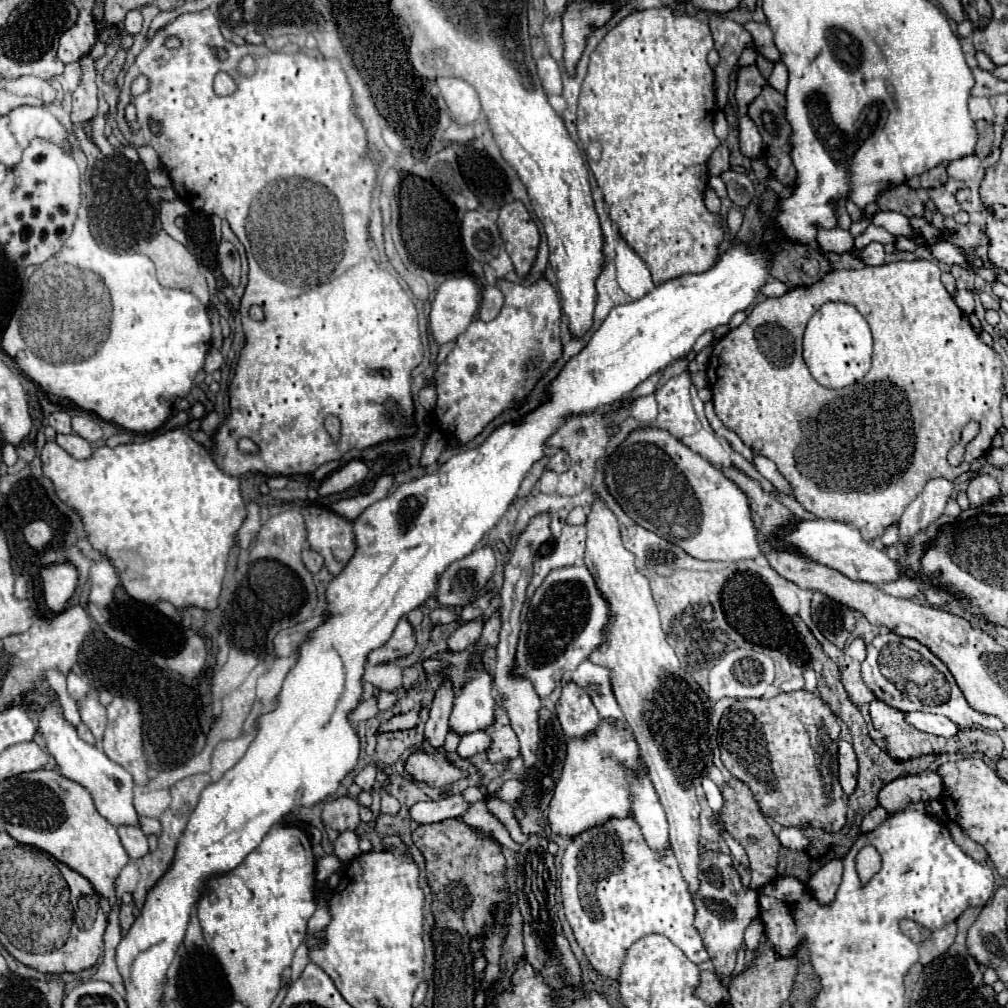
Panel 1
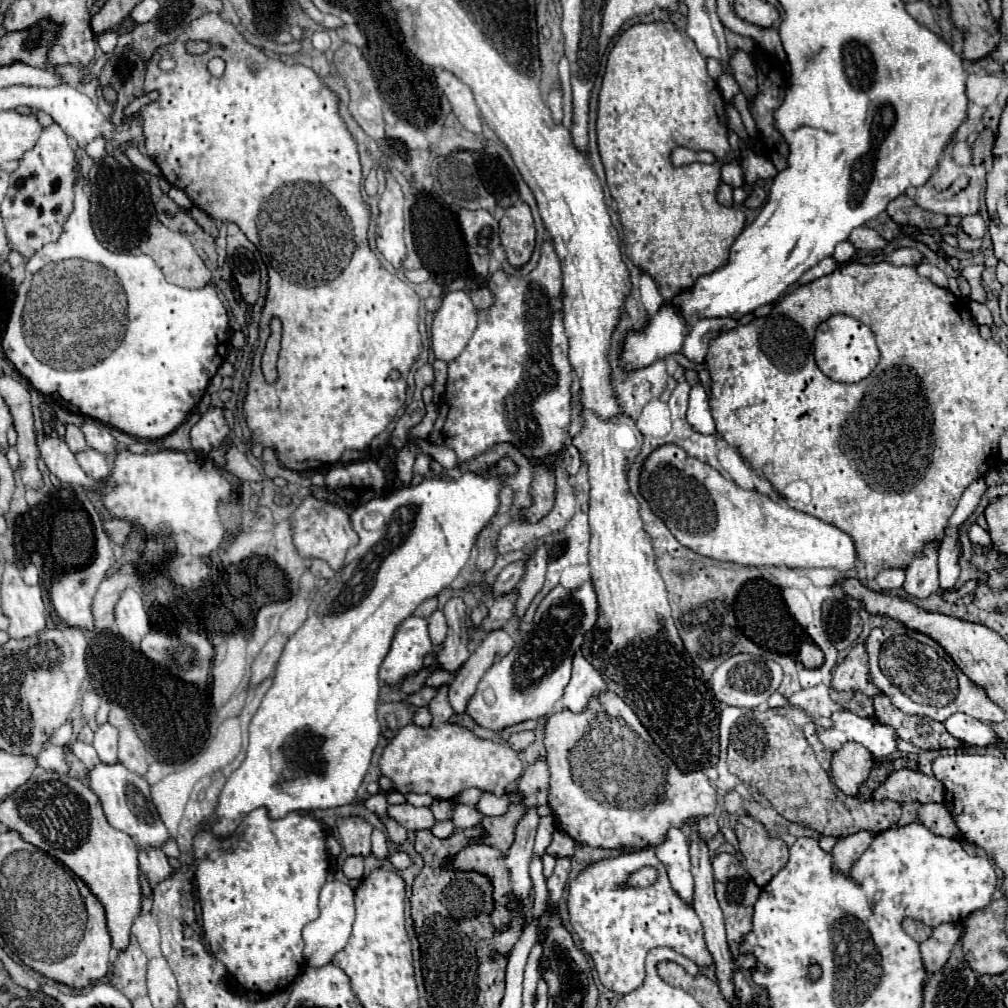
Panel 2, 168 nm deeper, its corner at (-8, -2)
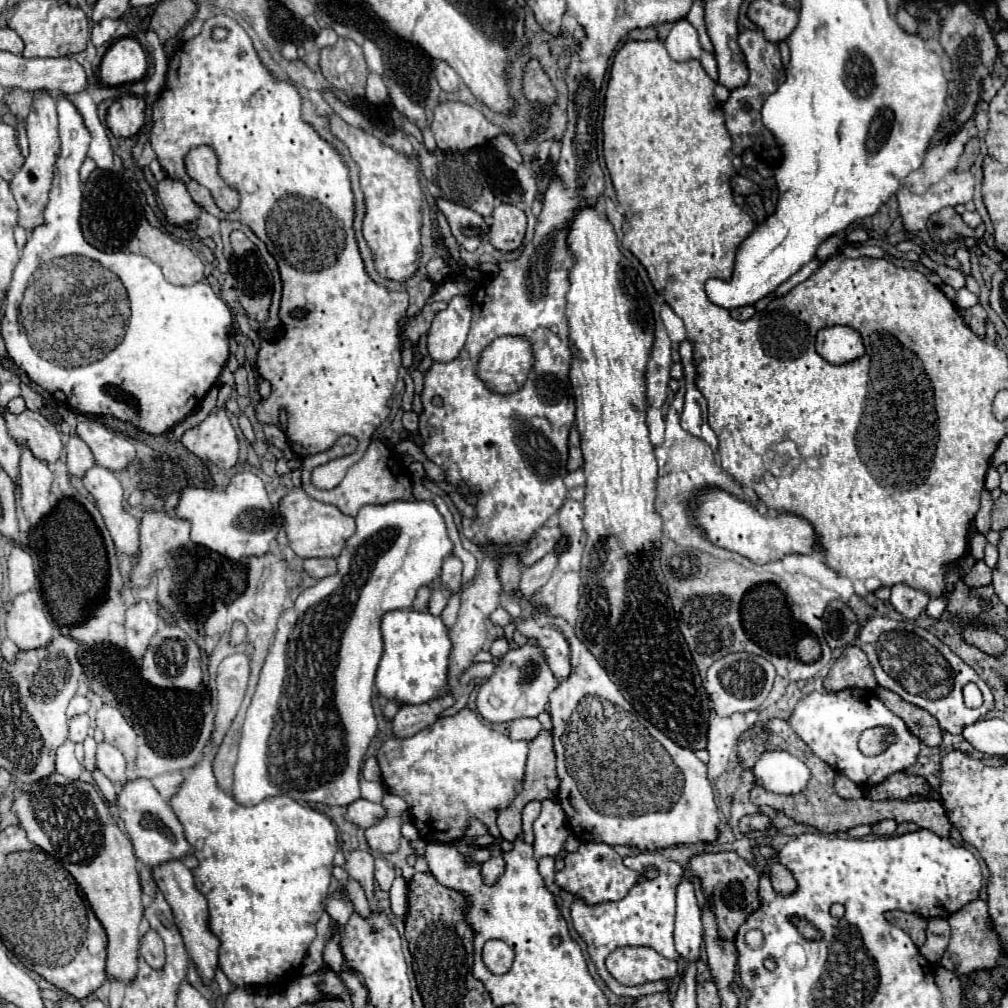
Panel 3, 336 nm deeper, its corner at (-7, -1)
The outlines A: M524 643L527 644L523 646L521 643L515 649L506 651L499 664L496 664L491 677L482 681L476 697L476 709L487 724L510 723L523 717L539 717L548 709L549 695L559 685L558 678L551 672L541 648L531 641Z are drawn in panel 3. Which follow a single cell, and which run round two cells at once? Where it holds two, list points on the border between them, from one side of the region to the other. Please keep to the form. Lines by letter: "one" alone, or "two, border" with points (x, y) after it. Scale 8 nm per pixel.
A: one

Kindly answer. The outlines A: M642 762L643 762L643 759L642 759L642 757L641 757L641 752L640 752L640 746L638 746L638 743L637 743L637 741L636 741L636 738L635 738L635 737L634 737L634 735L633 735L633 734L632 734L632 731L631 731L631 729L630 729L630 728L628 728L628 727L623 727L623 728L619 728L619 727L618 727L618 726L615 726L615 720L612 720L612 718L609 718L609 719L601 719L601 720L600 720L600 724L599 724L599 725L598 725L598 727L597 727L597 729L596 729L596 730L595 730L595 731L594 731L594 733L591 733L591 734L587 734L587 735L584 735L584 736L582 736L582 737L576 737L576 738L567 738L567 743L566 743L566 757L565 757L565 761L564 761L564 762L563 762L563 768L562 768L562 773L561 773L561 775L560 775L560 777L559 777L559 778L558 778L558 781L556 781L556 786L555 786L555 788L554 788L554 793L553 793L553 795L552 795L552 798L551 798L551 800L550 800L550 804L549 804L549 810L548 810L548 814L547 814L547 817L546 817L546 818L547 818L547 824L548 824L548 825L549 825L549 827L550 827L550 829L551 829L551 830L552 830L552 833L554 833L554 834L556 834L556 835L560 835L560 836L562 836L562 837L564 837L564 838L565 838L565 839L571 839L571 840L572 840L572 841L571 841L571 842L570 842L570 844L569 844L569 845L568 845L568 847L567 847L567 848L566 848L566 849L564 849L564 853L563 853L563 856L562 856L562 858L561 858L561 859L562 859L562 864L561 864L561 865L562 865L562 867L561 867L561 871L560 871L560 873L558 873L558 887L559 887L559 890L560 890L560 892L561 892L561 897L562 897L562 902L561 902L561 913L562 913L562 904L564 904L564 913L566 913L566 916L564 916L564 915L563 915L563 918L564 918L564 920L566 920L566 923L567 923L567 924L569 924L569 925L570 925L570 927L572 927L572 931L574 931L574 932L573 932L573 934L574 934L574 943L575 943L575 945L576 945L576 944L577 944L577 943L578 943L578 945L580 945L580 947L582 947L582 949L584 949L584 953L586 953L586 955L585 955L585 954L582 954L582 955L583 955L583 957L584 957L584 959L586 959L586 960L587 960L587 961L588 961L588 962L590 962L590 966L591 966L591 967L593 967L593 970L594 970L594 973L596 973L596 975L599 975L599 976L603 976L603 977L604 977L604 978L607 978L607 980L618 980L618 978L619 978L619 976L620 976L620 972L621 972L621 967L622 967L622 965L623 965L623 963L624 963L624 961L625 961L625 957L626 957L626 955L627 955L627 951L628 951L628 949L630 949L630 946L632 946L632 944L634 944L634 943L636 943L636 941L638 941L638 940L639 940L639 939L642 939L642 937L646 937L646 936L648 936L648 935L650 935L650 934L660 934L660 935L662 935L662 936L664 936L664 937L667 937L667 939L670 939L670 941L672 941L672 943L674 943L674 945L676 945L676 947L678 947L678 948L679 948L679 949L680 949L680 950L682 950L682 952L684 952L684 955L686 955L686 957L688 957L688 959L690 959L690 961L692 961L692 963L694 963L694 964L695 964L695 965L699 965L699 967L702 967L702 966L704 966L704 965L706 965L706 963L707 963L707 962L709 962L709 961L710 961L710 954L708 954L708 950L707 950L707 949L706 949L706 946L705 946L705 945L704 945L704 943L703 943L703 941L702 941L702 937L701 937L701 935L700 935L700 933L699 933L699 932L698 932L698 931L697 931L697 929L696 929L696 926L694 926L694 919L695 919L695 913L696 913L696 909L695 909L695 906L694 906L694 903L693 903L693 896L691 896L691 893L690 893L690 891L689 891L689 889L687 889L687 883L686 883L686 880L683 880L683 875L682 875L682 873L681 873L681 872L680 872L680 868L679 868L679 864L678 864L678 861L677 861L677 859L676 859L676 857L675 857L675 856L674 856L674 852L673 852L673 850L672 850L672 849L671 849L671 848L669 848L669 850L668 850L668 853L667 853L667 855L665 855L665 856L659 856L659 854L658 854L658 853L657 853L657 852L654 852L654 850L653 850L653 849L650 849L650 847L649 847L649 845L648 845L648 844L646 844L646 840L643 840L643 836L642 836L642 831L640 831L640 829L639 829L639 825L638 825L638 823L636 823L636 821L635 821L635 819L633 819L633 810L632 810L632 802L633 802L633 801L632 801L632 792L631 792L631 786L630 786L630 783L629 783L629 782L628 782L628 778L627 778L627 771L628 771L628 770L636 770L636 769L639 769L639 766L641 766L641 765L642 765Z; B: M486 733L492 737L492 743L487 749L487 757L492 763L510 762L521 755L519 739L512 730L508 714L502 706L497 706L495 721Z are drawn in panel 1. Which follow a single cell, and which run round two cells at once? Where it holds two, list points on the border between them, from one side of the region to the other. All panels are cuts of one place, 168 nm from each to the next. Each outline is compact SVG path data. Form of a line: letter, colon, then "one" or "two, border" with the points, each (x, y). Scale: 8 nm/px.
A: two, border (632, 816), (609, 819), (604, 824), (587, 828), (571, 839)
B: one

